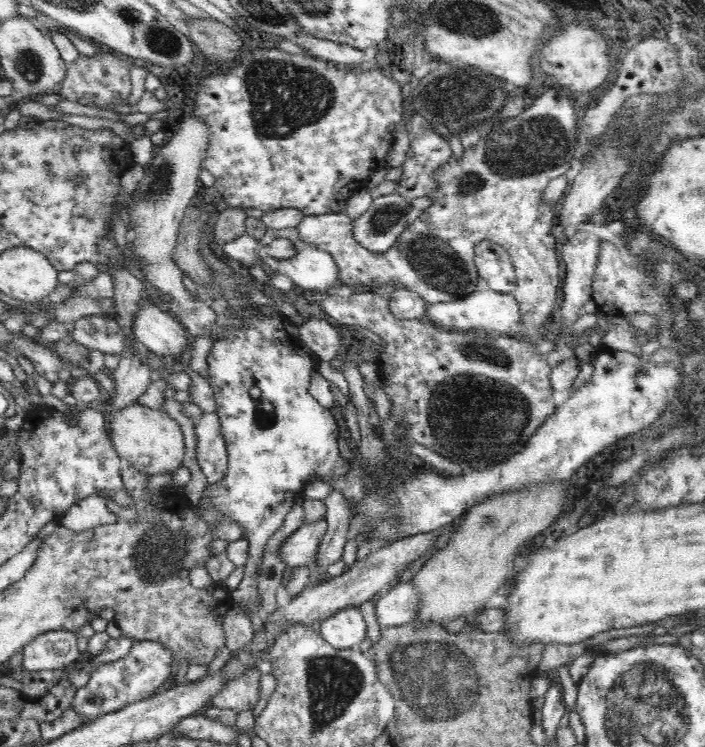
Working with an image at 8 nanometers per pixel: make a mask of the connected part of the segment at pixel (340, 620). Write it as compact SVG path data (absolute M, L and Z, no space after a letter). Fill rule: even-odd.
M349 606L320 621L318 631L333 648L354 649L367 639L366 622L359 607Z

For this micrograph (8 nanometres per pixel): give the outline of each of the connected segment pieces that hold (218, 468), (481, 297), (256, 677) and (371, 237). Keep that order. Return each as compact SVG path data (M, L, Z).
M216 411L202 413L194 423L197 436L196 458L208 483L224 478L228 466L227 448Z
M488 289L474 291L463 299L452 302L428 303L426 314L422 319L436 323L446 330L494 330L495 333L508 334L519 326L522 318L520 306L514 294L502 294Z
M254 667L231 681L227 680L225 687L212 697L210 706L231 708L238 713L253 710L260 700L260 676L260 671Z
M397 191L374 198L368 210L353 219L354 238L374 253L385 253L409 225L404 216L411 208L410 200Z

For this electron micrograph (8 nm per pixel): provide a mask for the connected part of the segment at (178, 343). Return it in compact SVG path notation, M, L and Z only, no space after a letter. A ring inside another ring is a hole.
M149 300L136 314L133 338L153 353L180 356L188 350L188 329L175 316Z

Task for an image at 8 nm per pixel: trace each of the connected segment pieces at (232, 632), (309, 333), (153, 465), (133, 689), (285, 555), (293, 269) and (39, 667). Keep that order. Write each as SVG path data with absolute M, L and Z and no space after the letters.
M234 605L228 612L223 622L226 633L227 648L230 649L230 661L241 649L248 647L254 638L254 627L243 608Z
M310 318L301 324L298 333L319 361L330 361L342 353L340 326L332 327L324 319Z
M140 403L116 407L112 416L112 444L116 452L144 474L170 474L183 466L185 436L181 426L165 410L152 409Z
M150 639L134 641L134 646L120 660L107 662L89 670L89 681L85 686L76 688L70 707L80 716L90 718L116 712L132 702L153 697L154 692L168 678L173 678L174 672L174 652L171 648Z
M324 518L315 523L305 523L280 546L282 562L293 568L314 565L320 542L326 532L327 521Z
M297 227L283 228L283 229L266 229L265 235L257 241L259 246L266 246L270 244L272 240L276 238L288 238L290 242L294 242L296 246L296 256L292 260L276 260L276 258L266 258L263 260L263 267L266 274L270 273L270 276L286 276L287 280L290 280L291 284L294 284L294 288L300 286L300 288L310 288L316 292L326 292L329 288L339 284L339 270L337 262L334 260L332 254L322 247L318 247L316 243L308 243L306 239L302 239L300 231Z
M50 630L35 635L23 649L23 669L28 672L56 670L78 661L81 638L69 630Z

